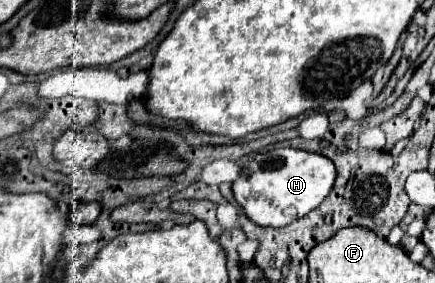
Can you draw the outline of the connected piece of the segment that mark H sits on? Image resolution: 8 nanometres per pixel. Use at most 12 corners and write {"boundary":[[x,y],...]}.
{"boundary":[[252,156],[232,184],[258,226],[286,226],[334,188],[330,158]]}

